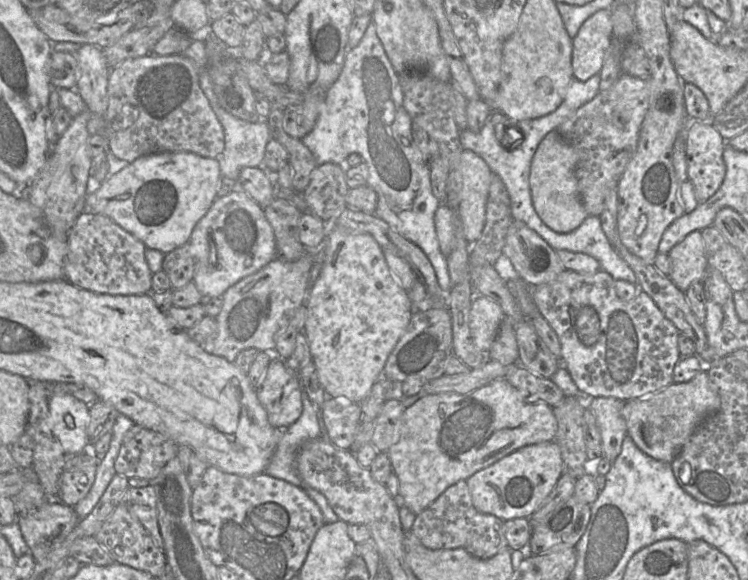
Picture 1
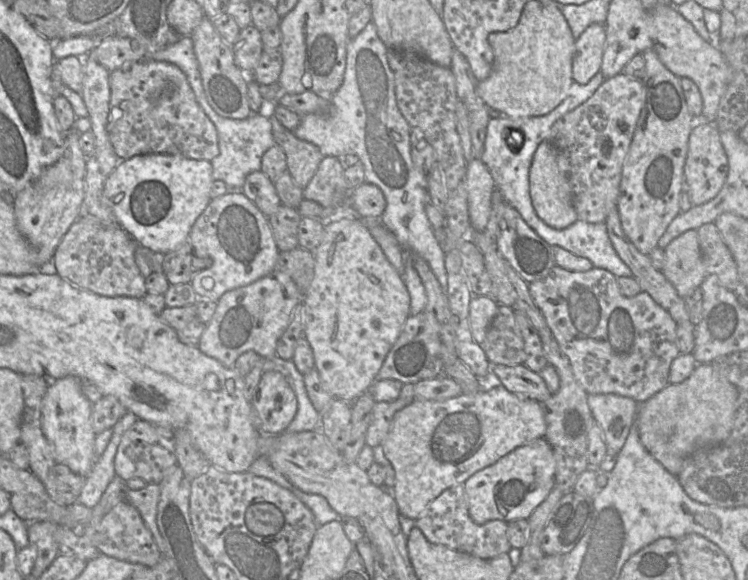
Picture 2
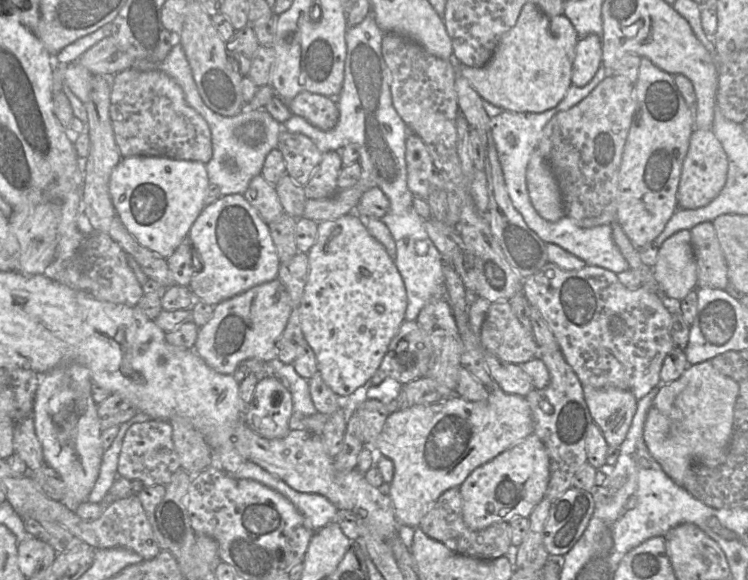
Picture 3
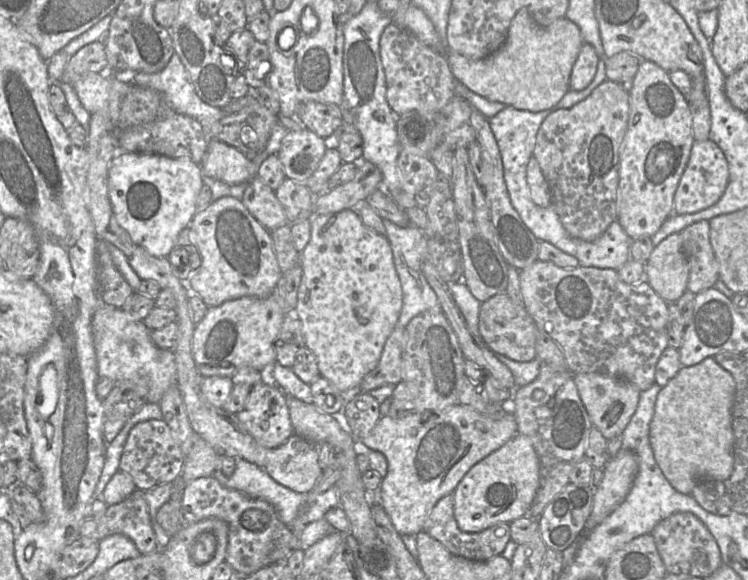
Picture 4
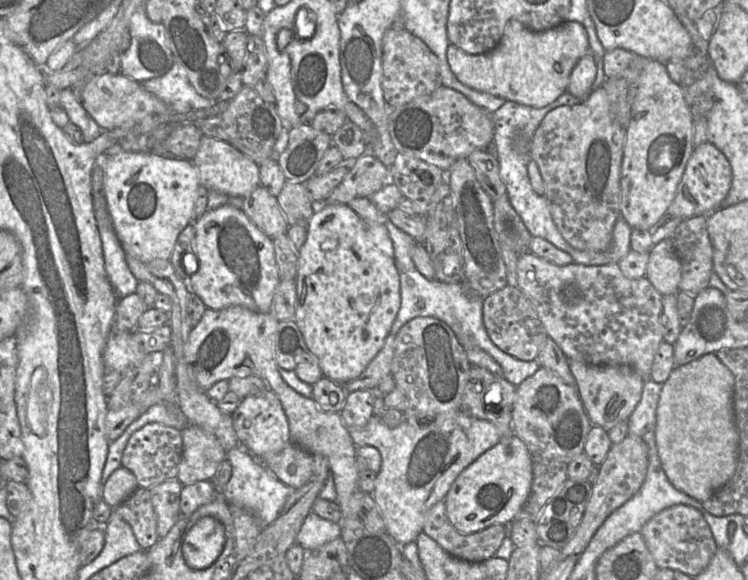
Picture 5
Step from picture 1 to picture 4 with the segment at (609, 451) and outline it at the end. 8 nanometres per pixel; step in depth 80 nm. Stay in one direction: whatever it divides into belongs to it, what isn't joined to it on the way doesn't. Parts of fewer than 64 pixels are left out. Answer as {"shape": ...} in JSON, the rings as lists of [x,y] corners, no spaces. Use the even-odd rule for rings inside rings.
{"shape":[[[577,373],[573,379],[592,425],[607,440],[620,436],[638,407],[641,391],[624,379],[600,373]]]}

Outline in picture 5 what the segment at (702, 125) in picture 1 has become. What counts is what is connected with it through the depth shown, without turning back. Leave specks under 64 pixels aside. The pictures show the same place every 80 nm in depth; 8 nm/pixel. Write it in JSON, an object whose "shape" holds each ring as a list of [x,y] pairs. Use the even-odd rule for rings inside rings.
{"shape":[[[706,141],[693,148],[692,155],[677,186],[675,197],[667,210],[667,215],[671,218],[709,215],[721,208],[731,184],[732,169],[729,161],[718,148]]]}

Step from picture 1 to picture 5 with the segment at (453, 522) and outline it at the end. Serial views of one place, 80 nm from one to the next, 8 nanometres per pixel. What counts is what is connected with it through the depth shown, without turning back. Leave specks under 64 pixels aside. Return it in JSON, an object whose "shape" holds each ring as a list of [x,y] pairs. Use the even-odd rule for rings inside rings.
{"shape":[[[440,500],[427,512],[422,530],[450,555],[479,562],[495,556],[508,535],[509,526],[493,524],[474,533],[462,534],[451,525],[444,500]]]}

